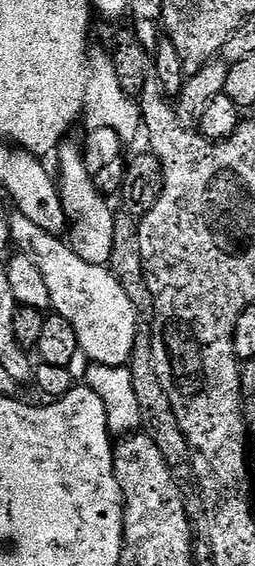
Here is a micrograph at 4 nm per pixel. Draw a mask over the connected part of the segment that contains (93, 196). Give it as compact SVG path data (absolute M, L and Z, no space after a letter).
M62 144L55 154L57 165L61 168L59 173L59 188L61 190L61 202L66 218L71 219L67 229L67 237L73 249L79 255L79 259L87 259L92 265L108 266L113 248L115 247L115 227L117 217L113 209L108 205L106 194L100 193L94 174L87 171L85 154L82 146Z

